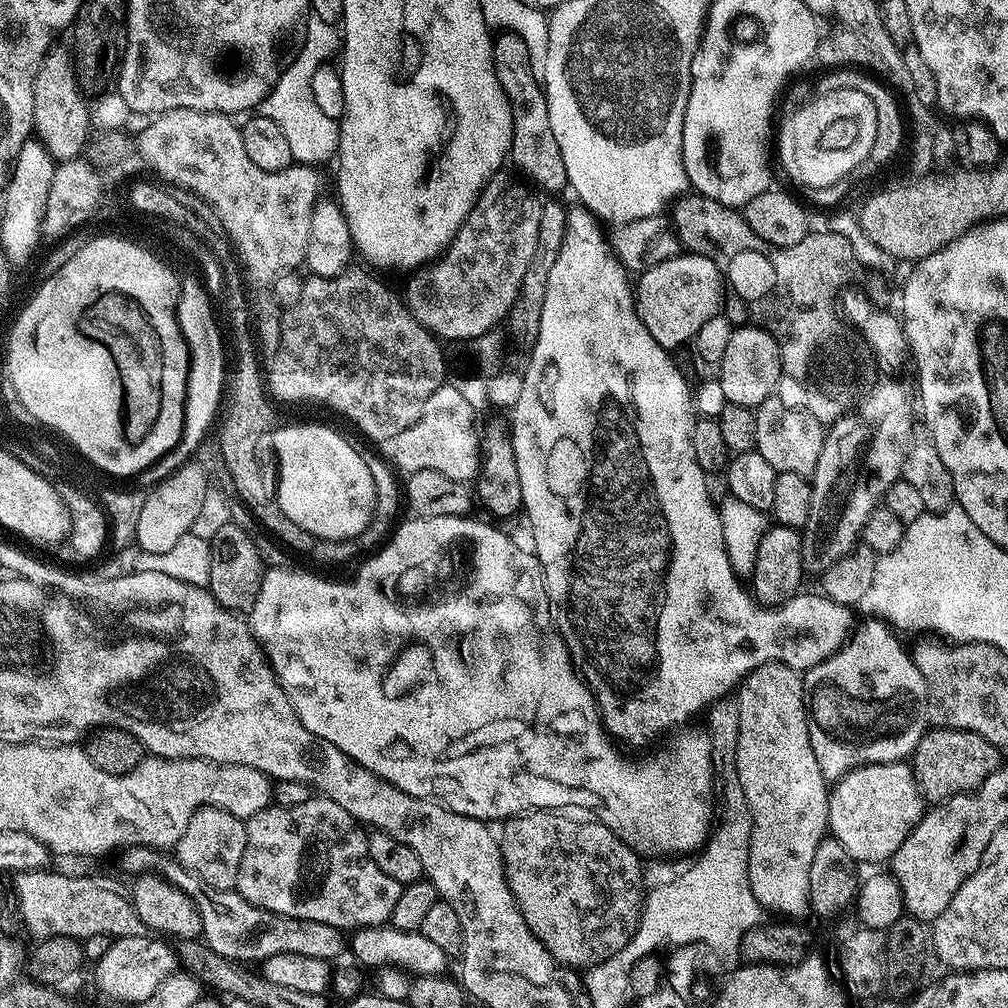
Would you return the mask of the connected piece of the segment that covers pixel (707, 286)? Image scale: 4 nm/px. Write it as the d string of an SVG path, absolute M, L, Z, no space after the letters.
M679 254L639 273L634 288L636 312L646 330L650 330L650 338L654 338L654 342L663 348L676 350L679 344L687 340L689 343L695 338L706 322L721 315L720 303L724 300L724 292L726 280L721 265L711 255Z

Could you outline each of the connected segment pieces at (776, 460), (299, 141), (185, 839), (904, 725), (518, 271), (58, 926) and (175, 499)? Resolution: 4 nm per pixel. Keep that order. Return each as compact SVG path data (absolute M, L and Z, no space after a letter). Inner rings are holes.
M779 394L766 397L754 411L756 413L756 447L754 450L758 454L762 454L762 458L766 458L766 462L770 462L770 466L774 466L777 474L789 472L811 477L815 467L818 466L819 455L822 453L826 433L825 425L820 424L818 418L810 418L810 414L802 414L802 410L790 410L790 406L786 406L786 402L782 402Z
M309 15L308 26L304 29L304 39L298 51L291 57L292 65L285 67L276 79L268 97L258 105L259 111L273 120L278 130L286 137L290 145L293 161L300 166L321 166L328 159L335 157L340 150L340 126L334 118L326 118L322 110L318 110L318 102L314 102L312 93L312 72L321 65L329 63L332 55L342 48L342 36L337 25L322 22L322 18Z
M199 808L190 822L186 822L186 830L174 846L174 856L187 872L197 876L206 886L230 892L238 882L247 837L245 821L234 814L221 808Z
M868 618L860 623L834 655L802 676L810 746L814 746L814 758L818 758L828 782L841 780L847 772L864 764L894 764L911 757L930 724L926 682L918 674L909 649L900 645L901 637L885 621Z
M501 170L488 180L488 185L480 192L480 197L476 200L475 206L470 210L470 214L462 222L462 226L458 230L458 234L452 239L446 251L431 265L432 271L432 288L436 292L412 292L406 296L408 311L412 313L414 319L421 324L423 328L435 334L441 341L447 340L465 340L471 342L477 336L484 335L488 331L495 329L507 317L508 312L512 308L512 303L516 300L516 295L520 292L520 283L522 282L522 274L526 274L526 266L530 262L530 258L534 255L534 246L538 246L538 222L540 221L541 201L535 200L518 181L512 176L507 176L507 171Z
M41 870L38 872L22 872L15 875L14 888L16 890L16 896L14 892L14 898L18 900L18 908L24 918L24 922L27 928L36 935L39 939L48 939L49 936L66 936L74 937L79 940L88 939L90 936L95 936L96 934L108 934L113 937L113 939L124 938L124 937L138 937L145 935L147 928L138 916L138 912L135 906L132 904L131 899L124 893L120 894L116 889L110 888L106 883L102 882L96 876L68 876L66 874L60 874L58 872L52 872L53 870Z
M196 462L184 463L176 472L172 472L165 480L156 484L147 493L145 506L139 515L136 540L139 551L162 554L170 550L170 546L174 546L174 542L178 542L182 534L191 532L194 518L198 518L202 502L208 496L209 487L209 476Z

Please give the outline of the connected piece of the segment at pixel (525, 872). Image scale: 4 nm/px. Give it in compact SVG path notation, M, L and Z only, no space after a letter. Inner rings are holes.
M528 810L525 813L513 820L505 819L504 829L498 832L504 876L526 926L530 926L534 938L542 942L556 963L569 970L589 970L622 951L640 926L646 899L641 857L603 822L575 820L572 816L563 816L565 813L560 810Z

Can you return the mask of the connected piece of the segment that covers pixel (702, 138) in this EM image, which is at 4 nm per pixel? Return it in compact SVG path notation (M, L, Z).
M708 72L704 77L693 79L692 94L688 97L688 105L686 106L686 114L684 115L684 125L682 126L682 158L684 159L684 169L688 175L688 183L699 195L706 198L714 198L714 202L722 202L728 208L737 210L743 209L746 202L750 202L750 198L758 198L758 194L769 191L770 184L768 179L771 178L772 172L768 169L768 131L772 128L772 106L776 98L772 94L772 87L765 83L762 79L755 80L752 76L740 72L735 76L734 73L728 72L725 76L720 76L716 80L716 76L712 72Z

